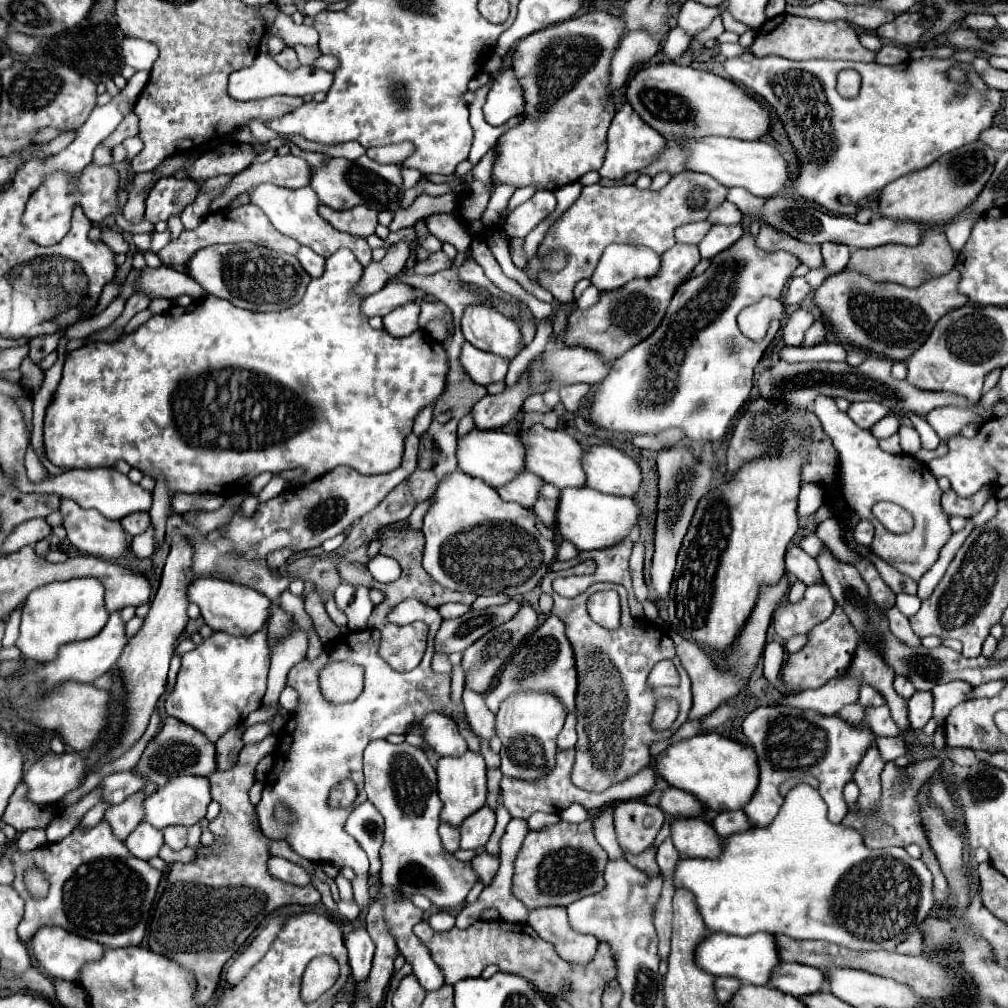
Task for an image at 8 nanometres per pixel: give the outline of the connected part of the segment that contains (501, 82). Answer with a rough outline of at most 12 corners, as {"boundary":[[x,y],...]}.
{"boundary":[[508,68],[484,102],[490,126],[502,126],[524,110],[522,88]]}

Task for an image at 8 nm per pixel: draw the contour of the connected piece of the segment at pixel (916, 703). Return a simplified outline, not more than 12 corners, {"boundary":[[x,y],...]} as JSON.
{"boundary":[[916,692],[908,700],[914,730],[932,718],[932,692]]}

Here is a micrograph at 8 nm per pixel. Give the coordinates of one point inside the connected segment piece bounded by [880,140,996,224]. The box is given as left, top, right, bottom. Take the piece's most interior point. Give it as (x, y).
(934, 195)

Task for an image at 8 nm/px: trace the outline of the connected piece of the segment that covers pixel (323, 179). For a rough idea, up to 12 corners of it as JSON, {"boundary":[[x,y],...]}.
{"boundary":[[330,158],[310,186],[334,210],[396,210],[400,168]]}

